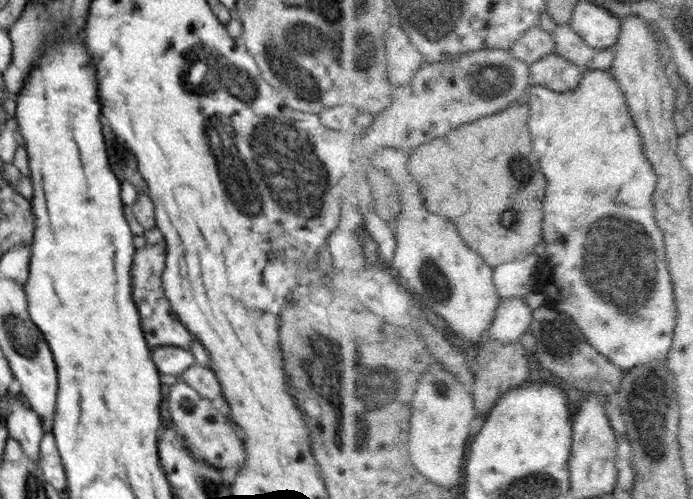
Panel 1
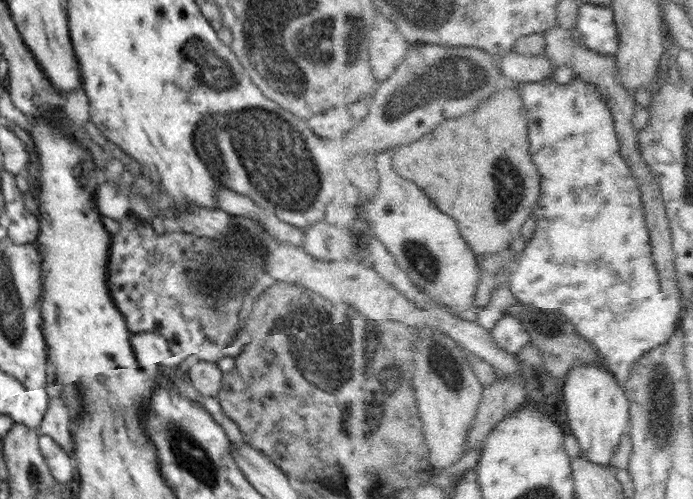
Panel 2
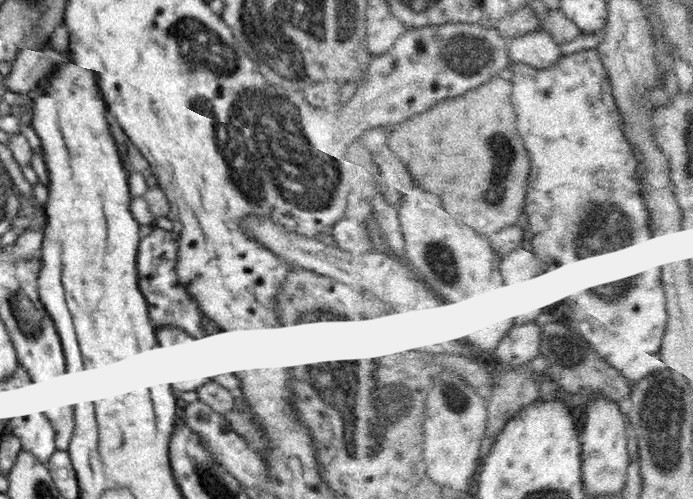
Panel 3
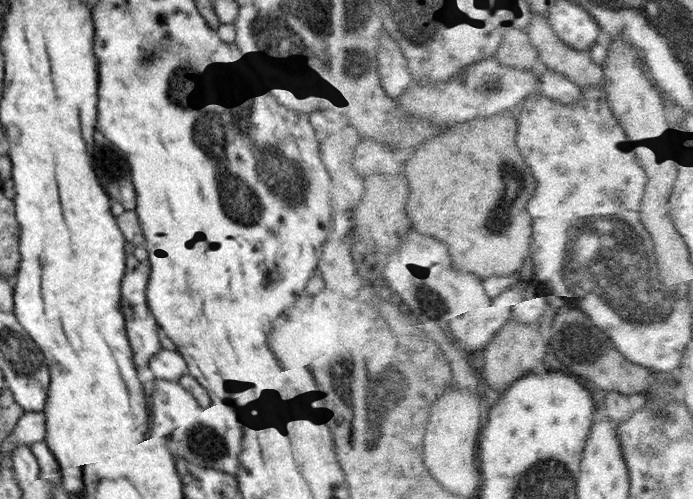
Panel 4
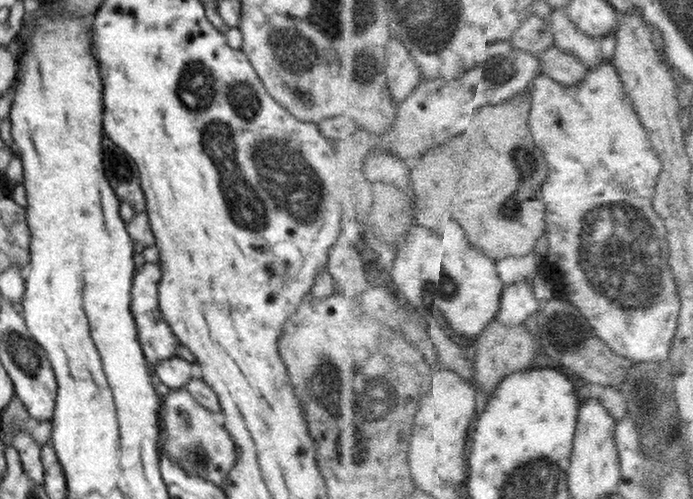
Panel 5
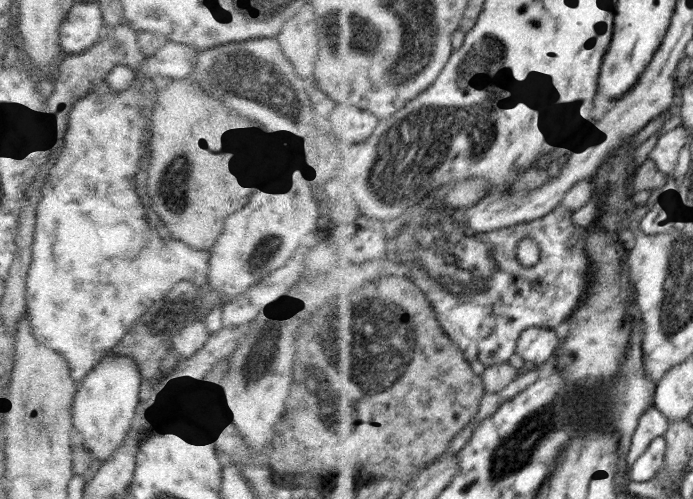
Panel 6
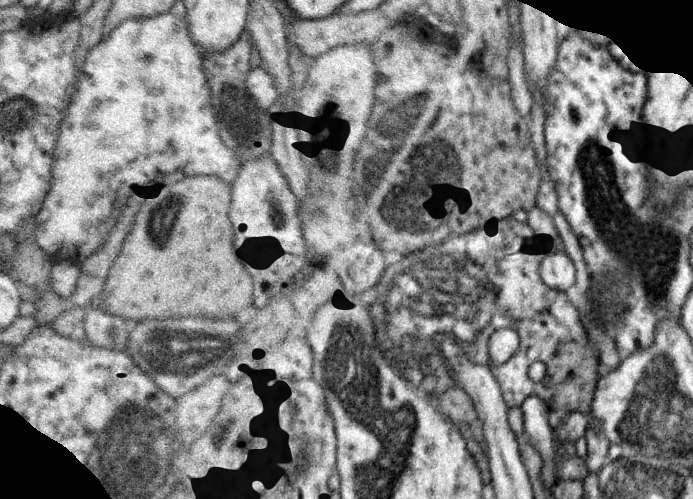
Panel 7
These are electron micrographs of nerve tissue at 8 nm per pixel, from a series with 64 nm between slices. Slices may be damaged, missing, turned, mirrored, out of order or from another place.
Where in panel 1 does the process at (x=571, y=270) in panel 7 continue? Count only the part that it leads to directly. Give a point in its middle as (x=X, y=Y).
(x=174, y=361)

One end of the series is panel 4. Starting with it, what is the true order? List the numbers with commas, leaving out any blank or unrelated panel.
4, 5, 1, 3, 2, 6, 7

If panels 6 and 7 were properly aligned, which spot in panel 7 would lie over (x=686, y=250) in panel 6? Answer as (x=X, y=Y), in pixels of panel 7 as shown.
(x=638, y=426)

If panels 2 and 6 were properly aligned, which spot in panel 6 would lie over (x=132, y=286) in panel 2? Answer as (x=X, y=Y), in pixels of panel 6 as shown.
(x=551, y=284)

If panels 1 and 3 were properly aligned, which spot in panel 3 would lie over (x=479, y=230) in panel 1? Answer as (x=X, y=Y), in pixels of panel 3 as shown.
(x=463, y=208)

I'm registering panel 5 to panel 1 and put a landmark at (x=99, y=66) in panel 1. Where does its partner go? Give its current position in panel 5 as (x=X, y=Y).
(x=97, y=77)

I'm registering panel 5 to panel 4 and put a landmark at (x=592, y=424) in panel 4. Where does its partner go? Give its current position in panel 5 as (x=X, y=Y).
(x=583, y=416)

